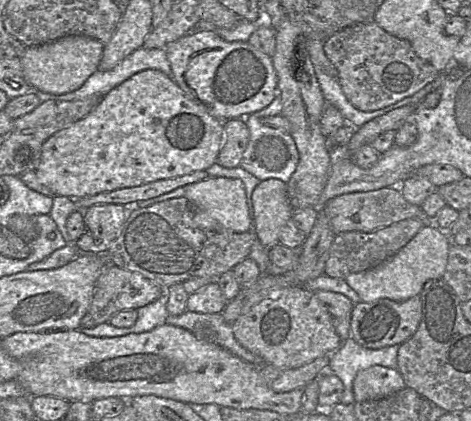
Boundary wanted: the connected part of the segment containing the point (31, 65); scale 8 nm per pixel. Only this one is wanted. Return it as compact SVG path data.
M70 35L42 45L27 47L20 57L25 81L39 91L66 94L80 88L98 70L104 44L94 38Z

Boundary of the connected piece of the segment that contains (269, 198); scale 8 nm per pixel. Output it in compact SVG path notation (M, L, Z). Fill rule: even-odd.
M279 179L260 181L252 193L252 221L253 230L263 247L270 250L279 243L281 229L292 219L293 212L286 183Z

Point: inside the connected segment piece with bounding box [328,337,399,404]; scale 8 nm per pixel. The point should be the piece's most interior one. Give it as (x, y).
(345, 362)

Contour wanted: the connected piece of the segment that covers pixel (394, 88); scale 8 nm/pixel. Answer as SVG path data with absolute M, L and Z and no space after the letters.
M375 22L357 23L338 31L325 40L324 52L337 71L337 80L347 99L364 112L414 95L440 73L415 53L409 41L387 33Z

